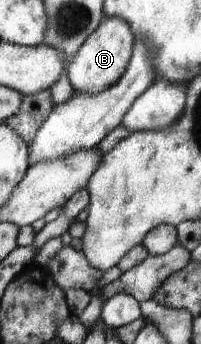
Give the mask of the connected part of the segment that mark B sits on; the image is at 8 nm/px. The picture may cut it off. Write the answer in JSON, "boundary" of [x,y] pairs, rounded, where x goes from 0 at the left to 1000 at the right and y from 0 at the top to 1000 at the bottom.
{"boundary":[[[582,49],[522,55],[517,70],[433,110],[428,128],[328,192],[328,212],[378,273],[483,276],[572,247],[627,212],[667,151],[672,119],[667,93],[632,58]]]}

